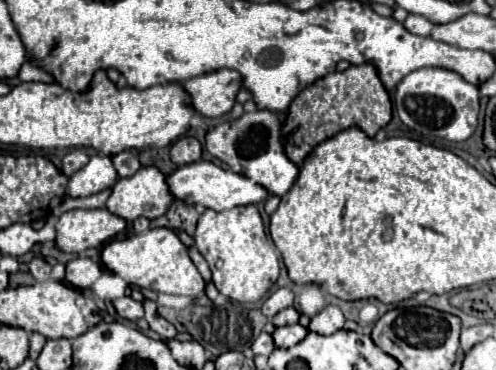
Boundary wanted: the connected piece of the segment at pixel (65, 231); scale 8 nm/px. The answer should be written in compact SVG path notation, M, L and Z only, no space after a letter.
M106 207L102 209L72 209L60 215L56 225L56 247L66 253L80 253L90 247L100 247L108 243L112 237L116 237L120 231L126 229L126 221L114 213L110 213Z

